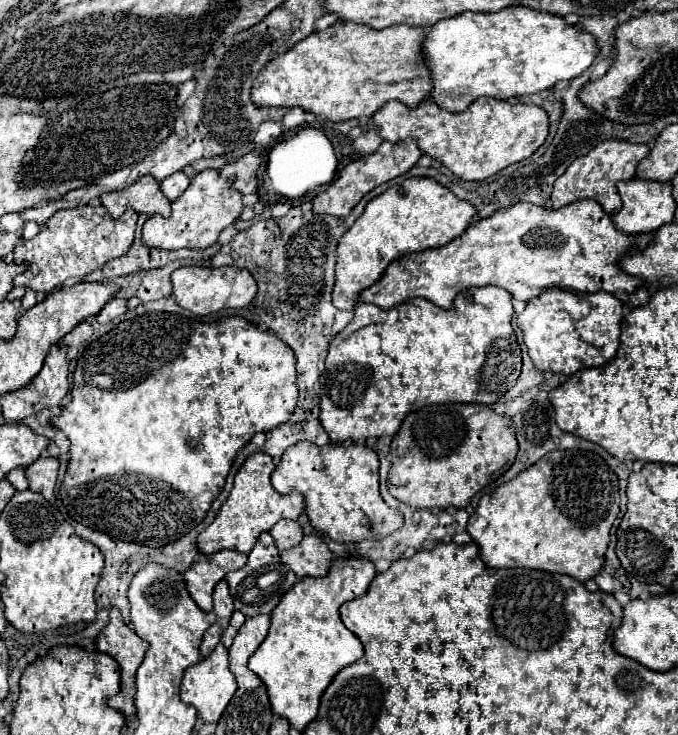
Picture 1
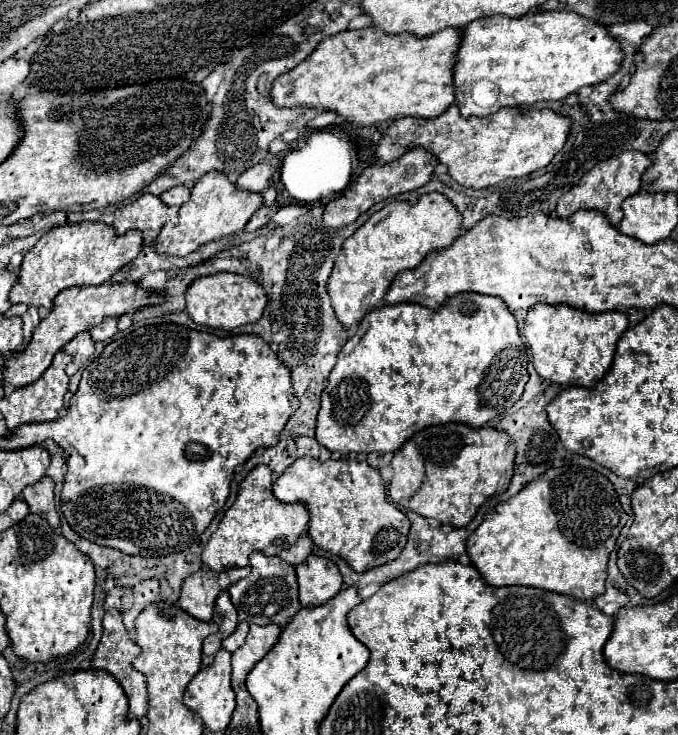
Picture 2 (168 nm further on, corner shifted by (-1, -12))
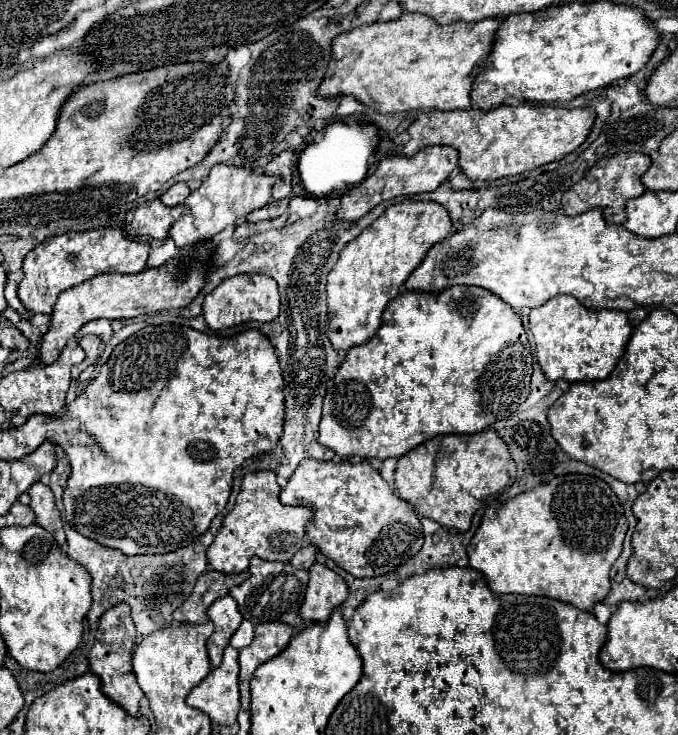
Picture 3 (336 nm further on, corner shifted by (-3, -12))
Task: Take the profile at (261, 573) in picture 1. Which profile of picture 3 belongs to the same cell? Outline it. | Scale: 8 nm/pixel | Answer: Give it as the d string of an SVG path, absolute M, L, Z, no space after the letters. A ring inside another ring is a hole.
M253 556L251 564L249 564L249 574L251 576L243 584L235 586L229 592L237 600L241 616L247 620L253 620L253 624L281 620L281 622L291 624L297 632L301 632L305 628L305 622L299 616L299 608L305 598L309 572L297 570L289 562L285 562L285 564L283 562L265 562L257 556Z

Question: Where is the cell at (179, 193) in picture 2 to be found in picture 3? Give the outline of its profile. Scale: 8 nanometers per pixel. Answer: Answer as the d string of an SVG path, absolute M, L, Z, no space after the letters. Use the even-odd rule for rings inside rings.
M177 182L177 184L173 184L173 186L161 196L161 202L163 202L165 206L177 206L177 204L183 204L189 194L191 194L189 186L187 186L185 182Z

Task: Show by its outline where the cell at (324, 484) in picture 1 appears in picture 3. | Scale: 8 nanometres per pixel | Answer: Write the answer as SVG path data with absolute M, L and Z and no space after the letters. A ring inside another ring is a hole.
M303 460L289 478L287 486L281 490L279 498L281 504L309 506L313 510L311 522L305 526L311 544L355 578L375 578L391 574L423 548L423 528L419 516L405 500L401 500L393 492L393 488L367 460L355 464L343 460Z

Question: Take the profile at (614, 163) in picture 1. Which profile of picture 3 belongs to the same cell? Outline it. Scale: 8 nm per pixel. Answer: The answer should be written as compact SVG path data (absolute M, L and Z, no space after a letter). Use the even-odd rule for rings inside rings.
M631 152L631 154L615 154L615 156L609 156L609 158L601 158L593 168L589 168L585 172L585 176L573 184L569 190L563 192L563 210L567 216L577 216L577 214L583 214L587 210L593 210L593 208L599 208L603 218L607 222L613 222L613 224L623 224L627 220L625 216L625 202L629 198L637 198L645 192L645 186L641 184L641 174L645 174L645 170L651 166L651 158L645 156L645 154L637 154L637 152Z

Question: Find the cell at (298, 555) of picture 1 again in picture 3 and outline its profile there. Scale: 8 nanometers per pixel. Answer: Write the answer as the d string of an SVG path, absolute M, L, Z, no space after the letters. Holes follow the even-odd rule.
M313 564L299 614L305 622L325 622L333 614L333 608L339 608L345 602L347 594L347 584L339 574L323 564Z

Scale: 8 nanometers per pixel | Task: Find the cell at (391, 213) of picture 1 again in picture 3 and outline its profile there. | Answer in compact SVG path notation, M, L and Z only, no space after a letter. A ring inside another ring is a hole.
M405 200L389 206L371 228L343 248L337 264L327 276L327 336L335 352L347 352L377 334L385 306L399 294L409 274L423 262L425 252L443 240L449 230L451 218L441 204Z

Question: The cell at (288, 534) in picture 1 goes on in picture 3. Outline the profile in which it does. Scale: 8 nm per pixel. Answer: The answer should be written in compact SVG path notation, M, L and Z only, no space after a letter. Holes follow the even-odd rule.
M307 544L303 546L291 560L291 564L297 568L297 570L309 570L313 564L315 564L315 554L317 554L317 548L313 544Z

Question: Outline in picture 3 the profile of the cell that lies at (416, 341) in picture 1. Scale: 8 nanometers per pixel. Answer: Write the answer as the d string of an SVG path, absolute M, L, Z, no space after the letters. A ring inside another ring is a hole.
M449 286L441 290L439 294L433 292L419 292L419 290L407 290L401 292L395 300L389 302L389 306L383 312L383 326L379 328L377 336L373 338L377 344L361 344L347 352L343 364L339 366L335 374L335 386L327 392L323 402L323 416L319 424L319 444L325 448L335 450L339 456L363 456L363 458L401 458L409 450L417 448L419 444L439 436L439 434L477 434L489 426L493 426L499 418L507 418L513 414L521 402L529 396L529 380L533 374L533 354L529 350L527 332L521 324L521 318L513 312L509 304L505 304L499 296L493 292L479 288L479 286Z

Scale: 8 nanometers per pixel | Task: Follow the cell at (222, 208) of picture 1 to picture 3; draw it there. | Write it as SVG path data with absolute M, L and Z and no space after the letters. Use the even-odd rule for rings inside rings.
M215 166L209 176L201 182L201 186L191 192L191 196L185 200L185 206L189 208L187 214L183 214L169 230L169 238L173 238L175 246L187 246L201 238L211 238L219 234L225 226L231 226L237 222L237 218L247 216L249 212L265 206L273 200L271 188L279 178L267 176L267 174L255 174L253 168L243 166Z

